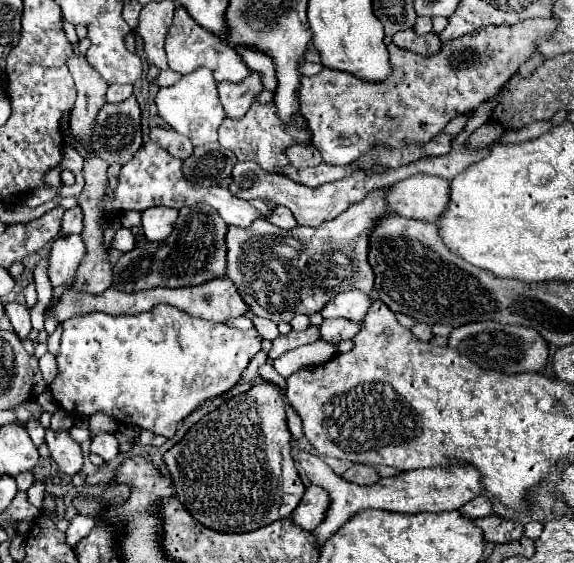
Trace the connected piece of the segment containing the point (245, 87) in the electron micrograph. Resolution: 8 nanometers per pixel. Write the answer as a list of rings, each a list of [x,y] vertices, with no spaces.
[[[250,69],[250,75],[240,83],[228,83],[228,81],[218,83],[220,101],[226,107],[226,115],[232,119],[244,117],[262,91],[264,91],[262,75],[254,69]]]

